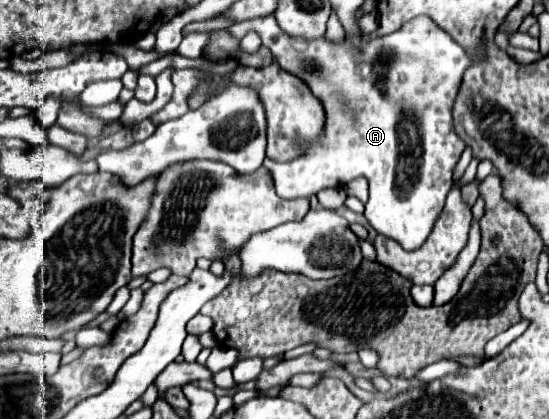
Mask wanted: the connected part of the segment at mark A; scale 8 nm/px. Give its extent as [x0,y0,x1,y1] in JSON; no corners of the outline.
[228,16,476,250]

